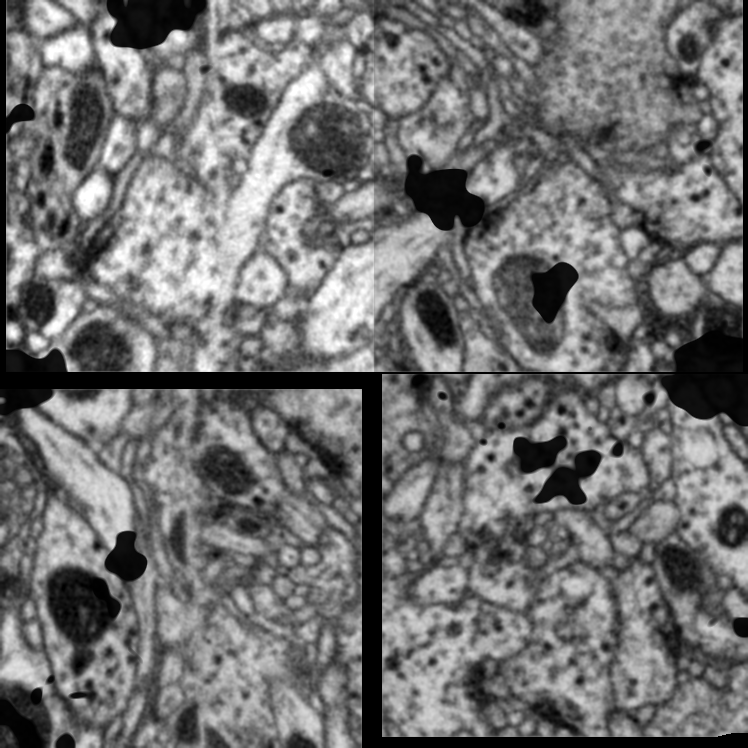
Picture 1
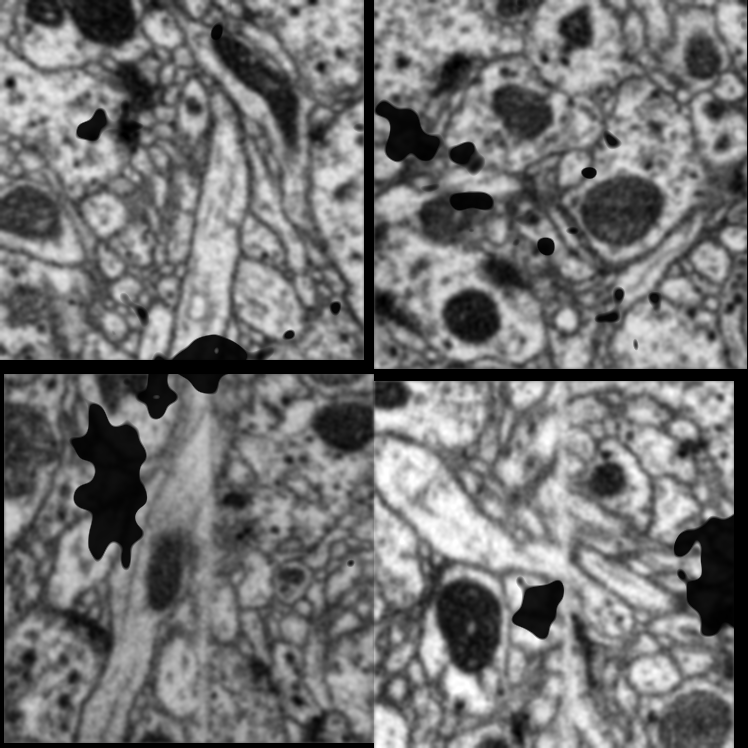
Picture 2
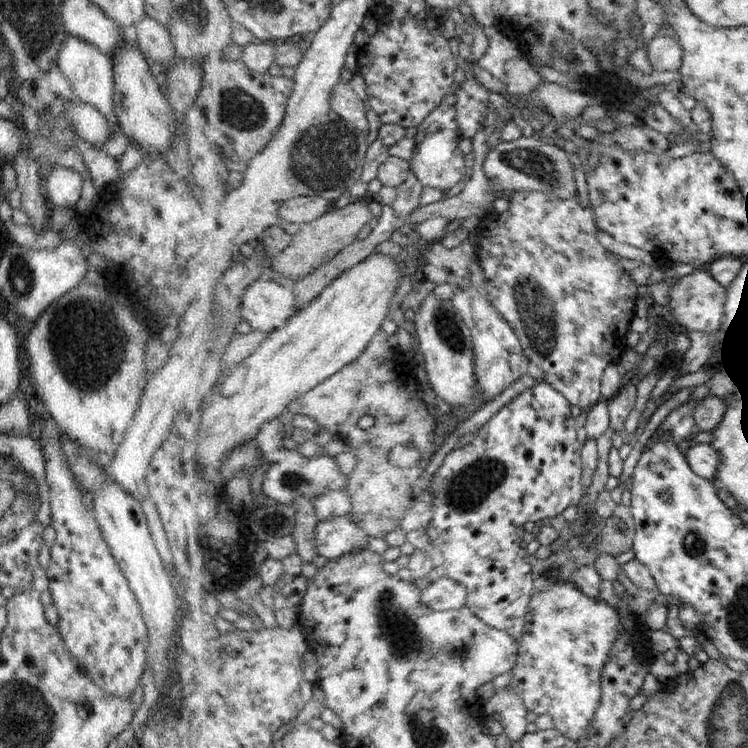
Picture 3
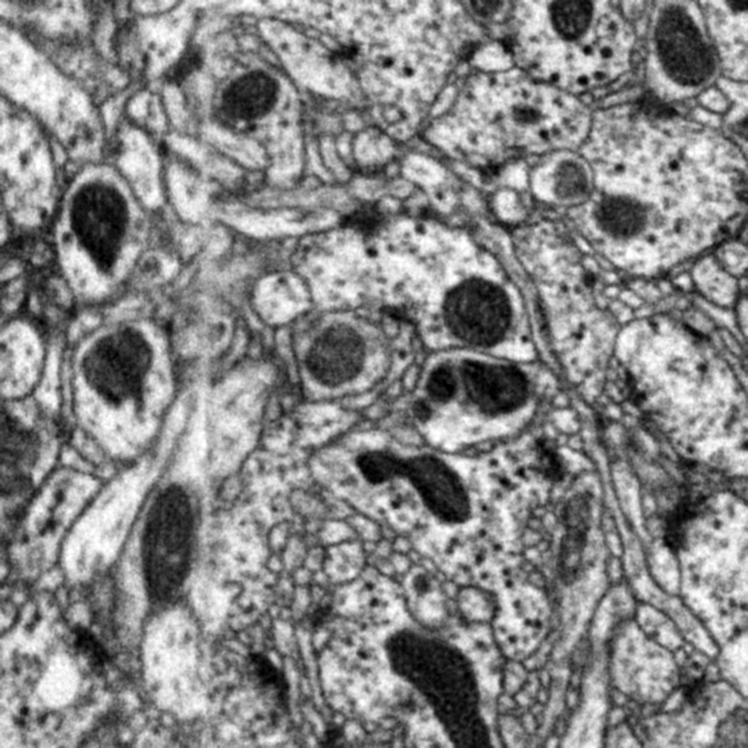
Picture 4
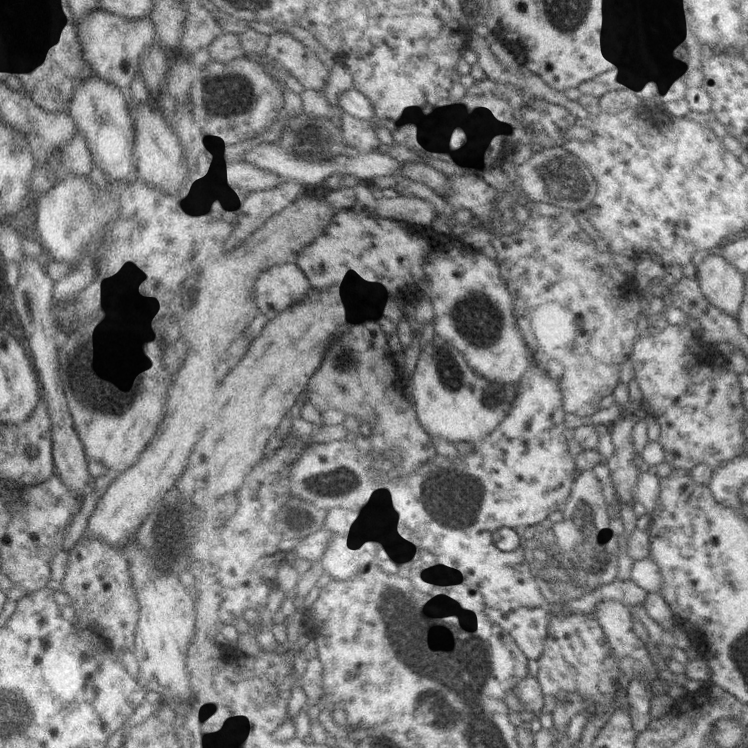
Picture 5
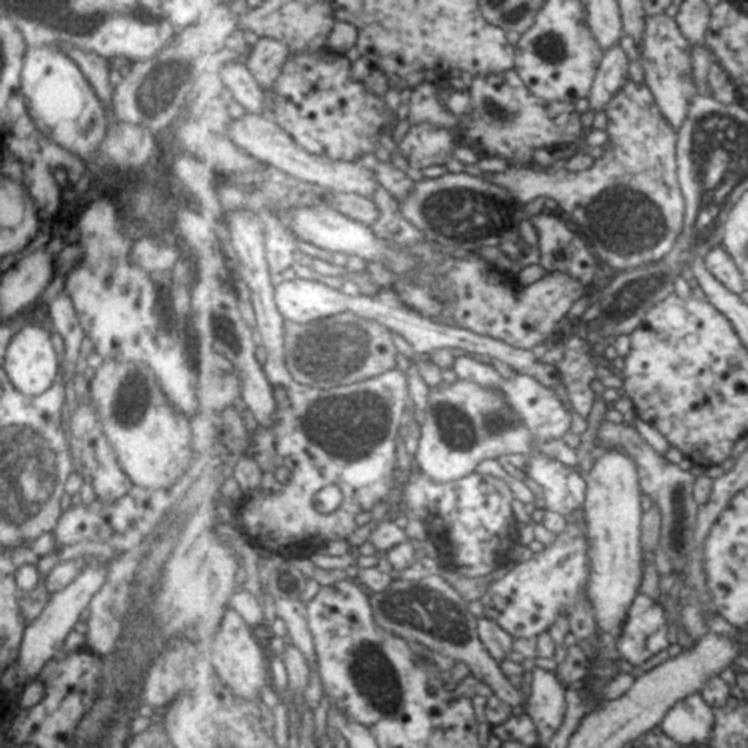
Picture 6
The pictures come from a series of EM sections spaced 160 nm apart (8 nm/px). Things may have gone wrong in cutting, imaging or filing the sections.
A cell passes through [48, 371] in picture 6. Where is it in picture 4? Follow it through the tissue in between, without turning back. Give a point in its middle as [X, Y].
[11, 362]

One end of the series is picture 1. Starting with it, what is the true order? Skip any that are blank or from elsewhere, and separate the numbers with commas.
1, 3, 5, 4, 2, 6

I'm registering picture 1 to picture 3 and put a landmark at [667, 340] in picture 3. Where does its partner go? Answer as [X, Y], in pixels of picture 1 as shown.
[665, 326]

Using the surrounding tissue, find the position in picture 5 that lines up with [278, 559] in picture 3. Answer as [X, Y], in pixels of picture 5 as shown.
[291, 560]

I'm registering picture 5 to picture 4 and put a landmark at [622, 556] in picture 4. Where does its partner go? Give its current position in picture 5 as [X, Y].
[624, 568]

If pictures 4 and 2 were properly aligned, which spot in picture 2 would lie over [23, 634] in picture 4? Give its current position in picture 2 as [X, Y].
[27, 619]

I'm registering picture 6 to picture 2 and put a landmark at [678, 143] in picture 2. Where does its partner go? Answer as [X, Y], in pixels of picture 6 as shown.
[673, 152]

